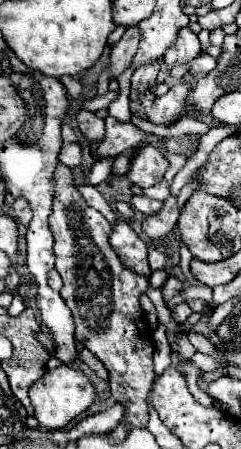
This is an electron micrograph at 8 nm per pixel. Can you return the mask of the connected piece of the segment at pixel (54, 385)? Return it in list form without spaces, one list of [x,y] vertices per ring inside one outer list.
[[[60,365],[56,369],[46,371],[32,387],[30,387],[30,399],[32,399],[32,407],[34,407],[34,417],[40,421],[40,425],[44,429],[64,429],[74,417],[78,417],[82,411],[86,411],[92,401],[94,401],[96,393],[92,383],[88,381],[88,377],[76,369],[76,367],[66,367]]]

